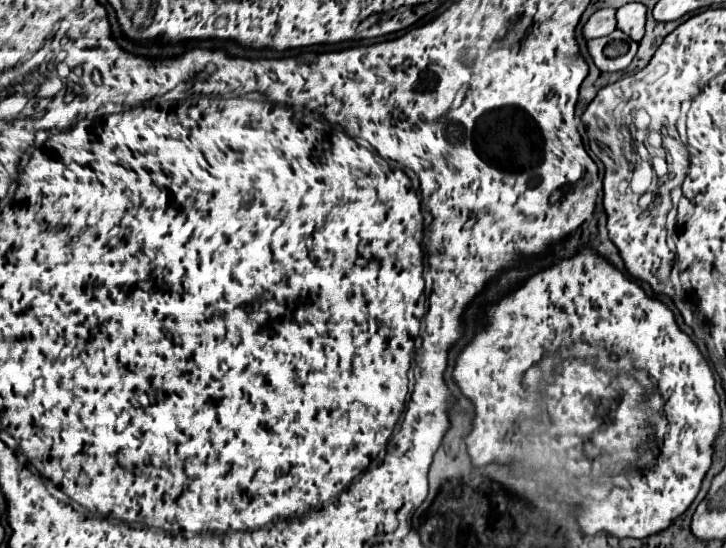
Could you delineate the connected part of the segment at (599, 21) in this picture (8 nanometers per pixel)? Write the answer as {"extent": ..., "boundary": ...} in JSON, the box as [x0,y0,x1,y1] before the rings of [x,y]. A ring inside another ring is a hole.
{"extent":[582,9,616,41],"boundary":[[[600,9],[596,11],[584,25],[582,29],[582,35],[586,41],[590,39],[598,39],[598,37],[604,37],[608,35],[610,31],[616,29],[616,23],[614,23],[614,13],[616,9]]]}

